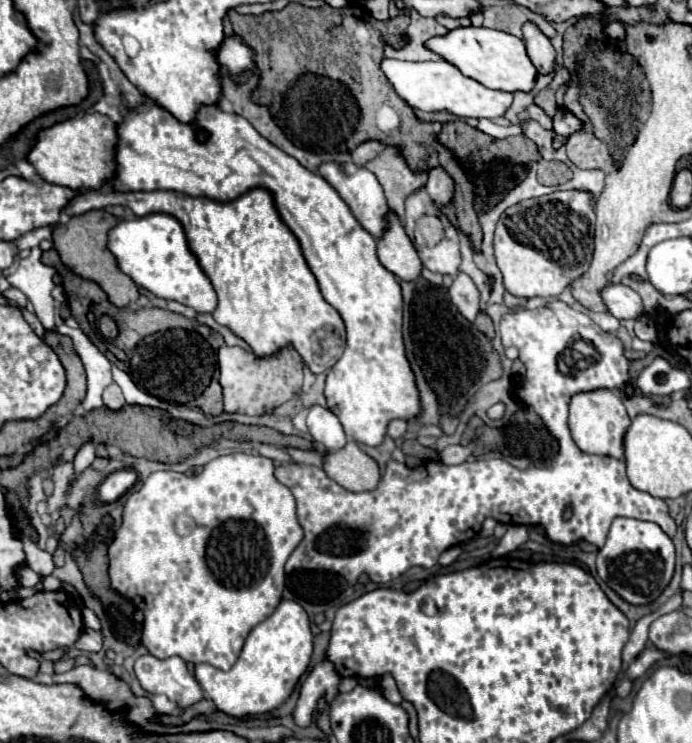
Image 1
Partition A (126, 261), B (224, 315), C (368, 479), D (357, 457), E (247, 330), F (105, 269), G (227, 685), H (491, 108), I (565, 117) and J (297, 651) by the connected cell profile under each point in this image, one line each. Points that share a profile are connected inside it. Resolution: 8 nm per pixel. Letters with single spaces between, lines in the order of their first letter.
A
B E
C D
F
G J
H
I

